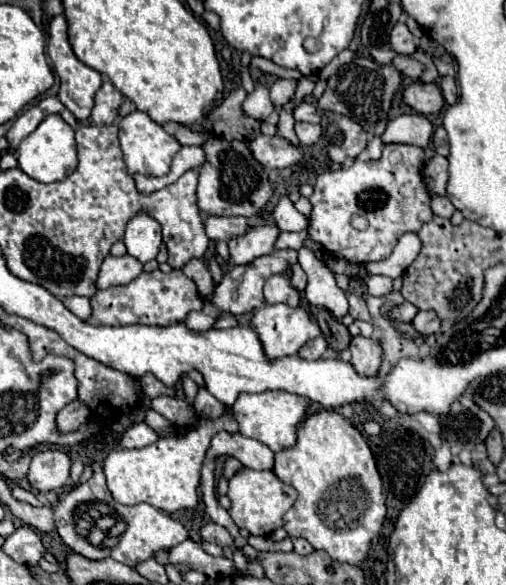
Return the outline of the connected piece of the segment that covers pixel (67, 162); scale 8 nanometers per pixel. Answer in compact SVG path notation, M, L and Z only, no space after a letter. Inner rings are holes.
M48 115L36 127L36 131L32 131L26 139L20 141L16 149L16 159L18 159L20 169L40 183L54 183L54 181L66 179L68 173L72 173L78 165L74 129L60 115Z

